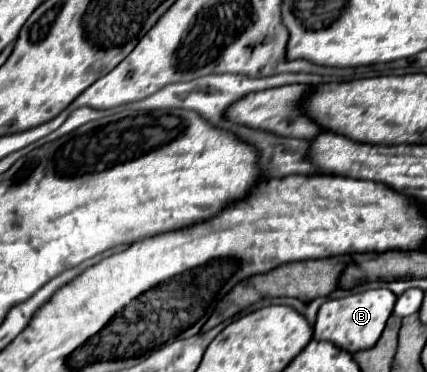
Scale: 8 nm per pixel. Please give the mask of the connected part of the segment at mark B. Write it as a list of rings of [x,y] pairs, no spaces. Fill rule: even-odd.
[[[371,289],[371,291],[355,293],[355,295],[349,295],[343,299],[329,299],[321,305],[321,309],[317,313],[313,339],[329,341],[349,353],[371,349],[377,343],[377,339],[381,337],[395,301],[397,301],[397,295],[389,289]]]

